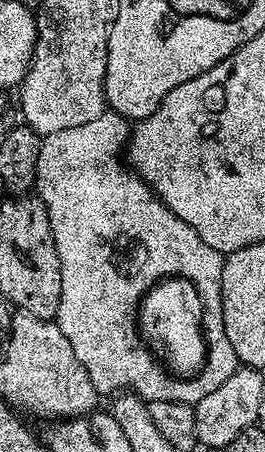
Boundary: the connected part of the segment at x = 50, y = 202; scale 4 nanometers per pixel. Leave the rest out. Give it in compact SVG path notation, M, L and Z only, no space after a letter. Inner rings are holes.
M105 109L92 122L83 123L78 127L69 127L68 130L51 132L43 137L41 155L37 155L34 192L39 200L45 203L45 207L49 211L49 227L53 231L53 243L57 247L57 259L61 263L61 307L57 324L65 335L65 339L69 339L69 347L73 347L73 355L77 355L81 367L85 367L85 371L89 371L89 379L93 379L93 387L101 395L107 395L107 393L115 395L120 391L126 391L136 393L145 403L149 401L173 403L176 401L195 406L201 399L205 399L205 395L217 391L217 387L221 387L221 383L225 383L225 379L229 379L229 375L233 375L241 367L237 359L237 351L233 351L233 347L229 343L229 335L225 335L223 300L221 299L221 271L223 270L224 254L209 247L209 243L205 243L205 239L201 239L201 235L197 235L197 231L193 231L193 227L189 227L189 223L177 219L177 215L173 215L173 211L169 211L169 207L165 207L163 200L148 187L147 182L134 169L125 164L123 156L126 143L130 138L130 130L131 125L128 118L121 116L115 110ZM165 275L188 277L197 287L203 304L203 331L207 338L207 366L197 381L167 381L167 377L163 377L163 373L159 372L159 369L155 369L155 365L151 365L151 357L147 357L147 353L143 353L143 349L139 349L139 341L135 341L135 333L131 333L131 305L135 305L135 297L139 297L140 291L143 291L143 285L150 287L153 279L161 279Z

